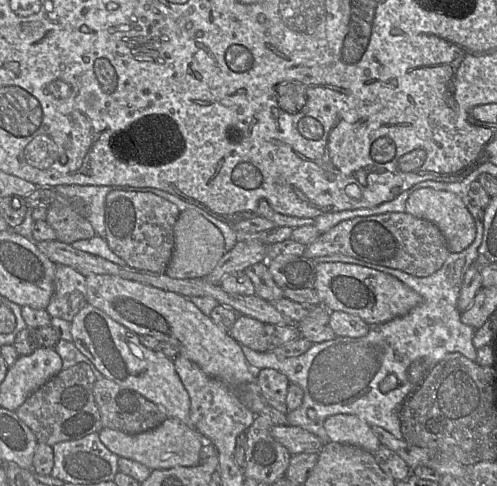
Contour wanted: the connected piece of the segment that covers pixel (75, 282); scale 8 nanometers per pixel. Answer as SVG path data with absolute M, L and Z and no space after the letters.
M56 264L54 292L46 308L47 313L71 322L86 304L85 276L70 266Z

